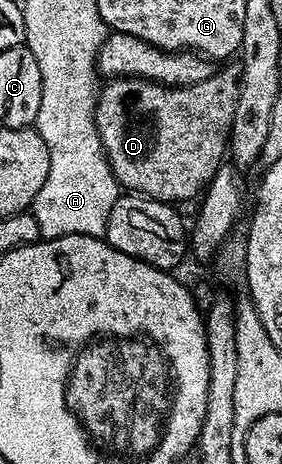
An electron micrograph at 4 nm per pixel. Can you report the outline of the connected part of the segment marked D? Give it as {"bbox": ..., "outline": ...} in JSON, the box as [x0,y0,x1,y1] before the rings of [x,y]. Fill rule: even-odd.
{"bbox":[95,62,241,202],"outline":[[[229,62],[222,70],[214,71],[212,76],[206,80],[200,80],[197,84],[190,84],[188,88],[170,88],[168,84],[156,84],[154,80],[143,80],[140,76],[118,76],[110,79],[106,88],[102,87],[97,93],[97,109],[95,110],[95,122],[99,130],[101,145],[105,151],[105,157],[109,159],[109,165],[113,171],[113,176],[117,179],[118,185],[122,189],[133,194],[150,196],[152,200],[164,200],[166,202],[178,202],[177,200],[193,200],[204,193],[212,182],[214,174],[223,166],[224,158],[227,156],[227,145],[229,134],[233,127],[235,118],[235,102],[239,102],[239,86],[241,85],[241,65],[237,62]]]}

